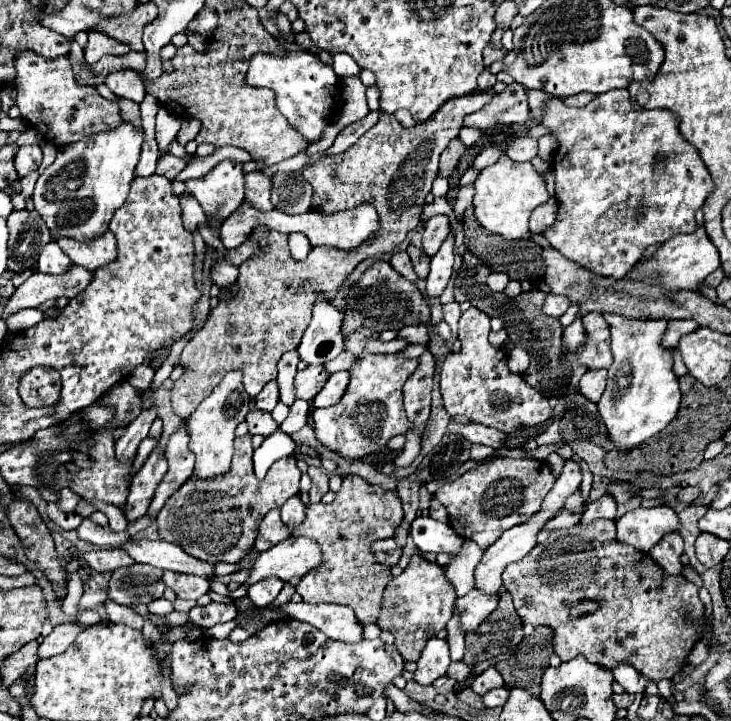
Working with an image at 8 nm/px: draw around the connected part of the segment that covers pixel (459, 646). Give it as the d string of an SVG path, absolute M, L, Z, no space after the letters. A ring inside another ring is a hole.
M453 614L449 623L447 623L447 631L449 631L449 647L451 647L451 659L453 661L461 661L465 652L465 633L461 629L460 617Z

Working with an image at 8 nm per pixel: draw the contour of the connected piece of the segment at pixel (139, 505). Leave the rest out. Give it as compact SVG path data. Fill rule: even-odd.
M155 449L145 465L141 467L141 471L133 477L131 481L131 489L129 489L129 497L127 497L127 503L125 503L125 519L127 523L133 523L137 519L141 519L147 509L149 509L149 503L155 495L155 489L159 485L159 481L165 477L167 473L167 461L165 457Z

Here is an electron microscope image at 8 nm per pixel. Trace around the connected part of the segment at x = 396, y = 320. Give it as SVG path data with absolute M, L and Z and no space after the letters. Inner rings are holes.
M377 261L371 269L365 271L361 281L351 289L351 297L347 301L349 303L345 307L345 319L341 327L345 335L361 327L373 327L377 331L385 331L385 329L401 329L405 325L431 321L429 301L425 293L421 293L415 283L407 281L385 261Z

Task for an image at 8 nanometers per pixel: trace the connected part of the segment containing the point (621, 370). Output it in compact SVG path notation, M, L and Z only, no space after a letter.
M605 313L605 321L611 329L613 365L609 367L607 389L597 407L615 447L627 451L663 431L673 421L681 391L677 375L673 373L673 353L661 345L667 319L629 319Z

